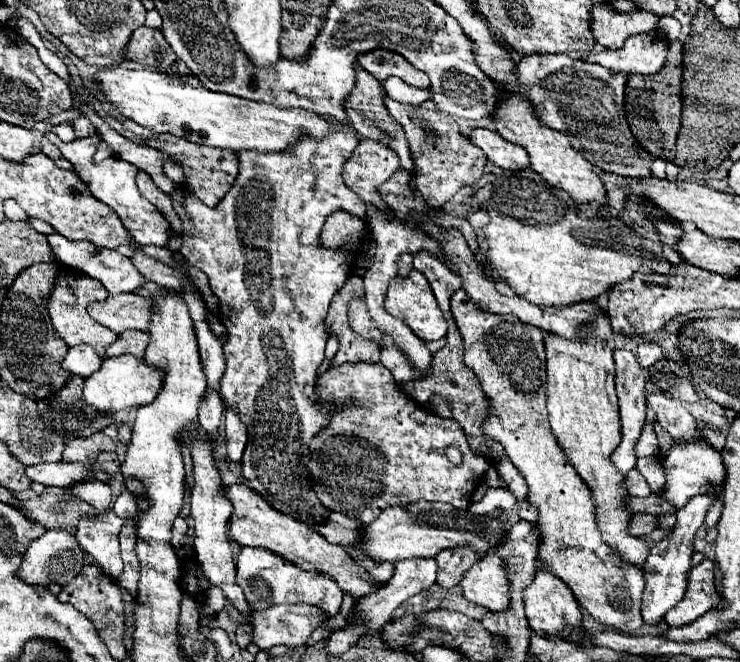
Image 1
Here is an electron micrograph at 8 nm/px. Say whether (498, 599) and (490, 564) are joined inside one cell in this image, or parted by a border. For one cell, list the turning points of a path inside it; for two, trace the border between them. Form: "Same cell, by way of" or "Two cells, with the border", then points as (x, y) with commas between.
Same cell, by way of (495, 582)

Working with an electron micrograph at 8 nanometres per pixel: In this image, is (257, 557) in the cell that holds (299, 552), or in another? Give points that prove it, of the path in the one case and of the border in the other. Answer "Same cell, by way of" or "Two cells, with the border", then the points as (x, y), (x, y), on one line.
Two cells, with the border (243, 547), (267, 548), (272, 552), (276, 552), (276, 554), (288, 557), (296, 566), (301, 566), (304, 570), (315, 570), (329, 574), (341, 588)

